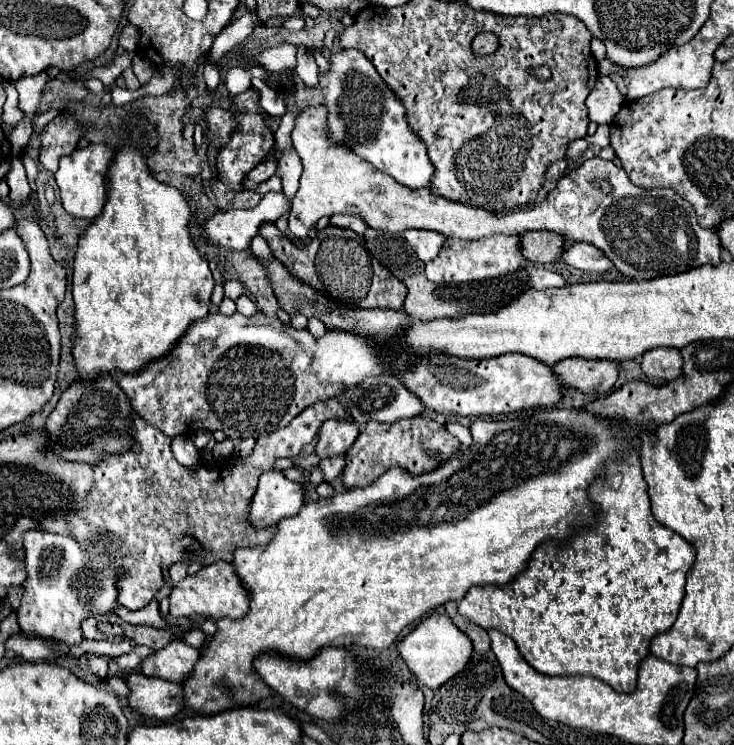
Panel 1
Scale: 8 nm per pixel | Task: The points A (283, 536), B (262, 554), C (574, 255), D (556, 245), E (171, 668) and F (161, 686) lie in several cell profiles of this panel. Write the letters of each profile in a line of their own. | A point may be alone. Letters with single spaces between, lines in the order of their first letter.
A B
C
D
E
F

